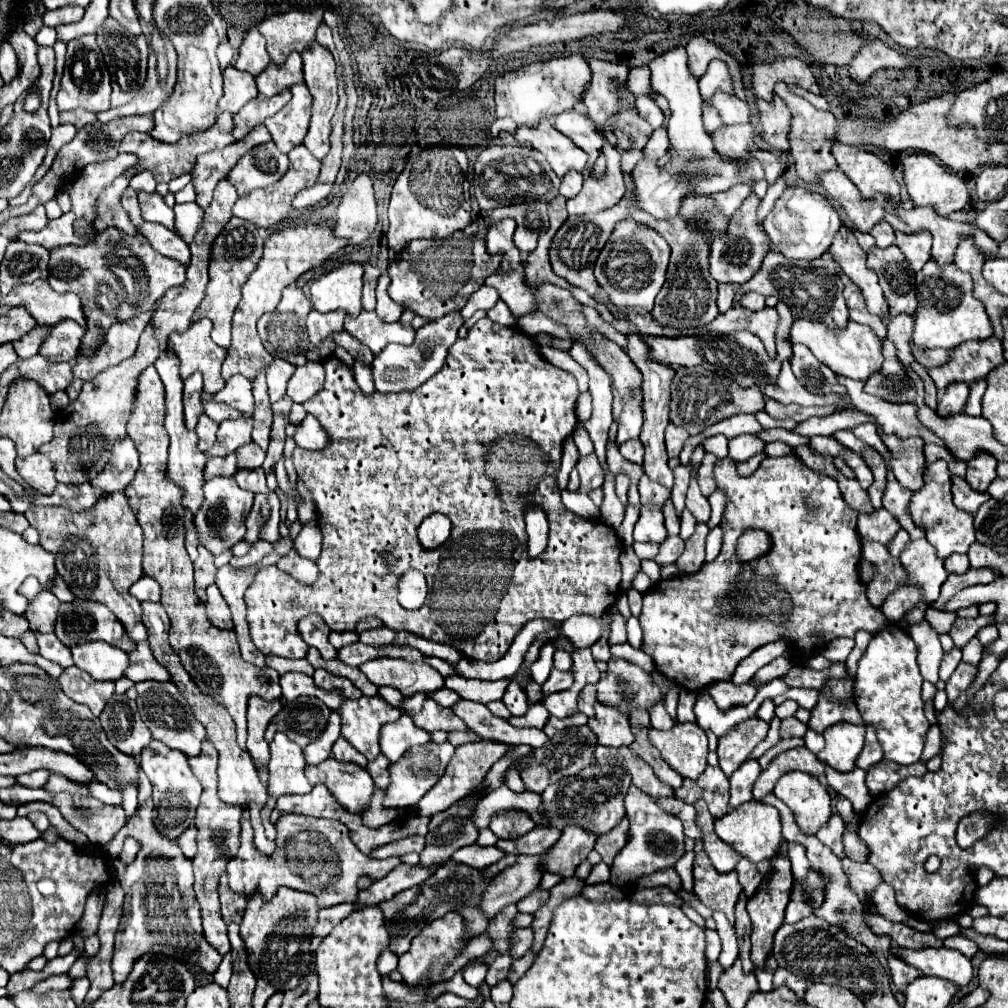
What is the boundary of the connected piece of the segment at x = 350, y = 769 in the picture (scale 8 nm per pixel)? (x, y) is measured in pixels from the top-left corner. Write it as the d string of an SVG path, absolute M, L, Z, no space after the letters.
M332 756L320 764L308 764L306 778L312 786L320 782L326 784L336 800L350 812L364 812L376 788L366 768L354 762L340 762Z

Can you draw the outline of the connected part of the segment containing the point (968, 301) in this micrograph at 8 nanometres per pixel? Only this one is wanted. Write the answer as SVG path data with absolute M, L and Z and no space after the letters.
M932 260L926 262L924 268L916 274L916 300L918 300L918 308L916 308L916 316L914 316L914 344L920 348L926 348L926 350L948 348L948 350L952 350L968 340L984 340L992 334L992 326L990 326L990 320L986 316L982 302L972 296L970 274L962 272L954 264L938 266Z

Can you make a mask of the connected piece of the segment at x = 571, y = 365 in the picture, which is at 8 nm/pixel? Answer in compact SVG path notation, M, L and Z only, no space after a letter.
M542 346L542 358L546 362L550 362L552 366L558 366L558 368L570 372L578 380L580 392L588 390L588 374L586 374L586 370L566 350L556 350L556 348L550 348L550 346Z

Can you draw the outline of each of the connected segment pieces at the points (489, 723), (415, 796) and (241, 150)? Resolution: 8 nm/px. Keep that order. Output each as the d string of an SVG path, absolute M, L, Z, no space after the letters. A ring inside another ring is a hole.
M460 700L458 704L452 706L454 712L468 724L472 732L476 732L482 738L504 742L510 746L520 746L526 744L530 748L542 748L548 744L548 736L544 730L538 728L514 728L506 720L496 718L484 704L480 702L470 702L470 700Z
M436 731L430 733L434 742L440 744L424 744L424 746L414 746L410 748L410 752L406 752L406 756L402 756L402 760L394 762L390 766L390 788L386 790L386 798L384 798L384 806L388 808L412 808L444 774L450 758L454 756L454 746L448 744L448 736L444 731ZM446 742L446 744L444 744ZM428 772L428 774L424 774Z
M266 126L254 128L246 138L236 140L226 150L214 150L198 156L196 166L192 170L192 184L196 188L196 204L206 208L212 202L212 192L220 180L228 176L228 172L236 166L236 162L256 144L264 144L270 140L270 132Z

